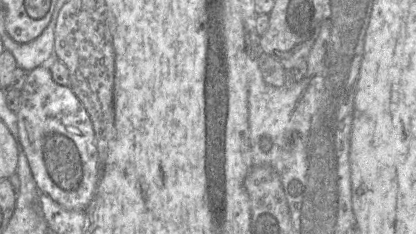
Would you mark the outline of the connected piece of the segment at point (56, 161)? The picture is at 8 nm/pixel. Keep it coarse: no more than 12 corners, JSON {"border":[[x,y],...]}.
{"border":[[46,65],[16,116],[41,194],[85,210],[99,182],[92,121]]}

